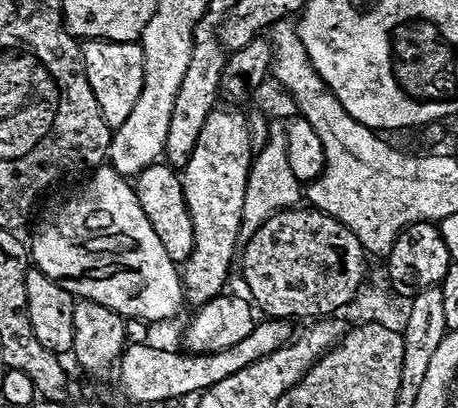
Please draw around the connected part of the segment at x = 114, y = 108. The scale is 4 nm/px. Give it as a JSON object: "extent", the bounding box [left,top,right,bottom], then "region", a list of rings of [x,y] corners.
{"extent":[81,39,142,130],"region":[[[84,39],[81,44],[81,55],[83,73],[87,76],[89,86],[93,90],[93,98],[97,98],[101,118],[105,118],[108,128],[112,130],[119,128],[121,122],[125,122],[125,118],[129,116],[129,110],[133,110],[133,102],[137,102],[137,94],[141,94],[142,43]]]}

